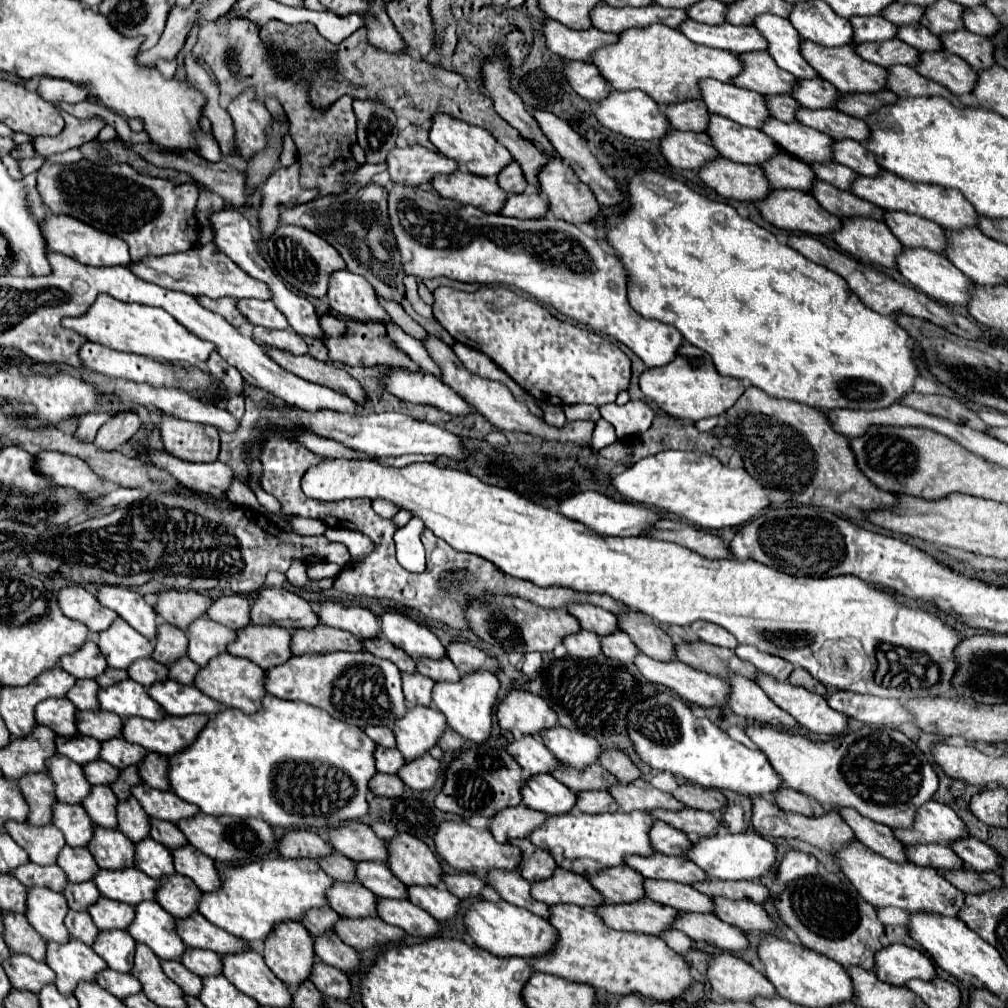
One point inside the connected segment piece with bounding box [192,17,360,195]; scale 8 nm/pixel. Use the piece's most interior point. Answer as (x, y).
(232, 47)

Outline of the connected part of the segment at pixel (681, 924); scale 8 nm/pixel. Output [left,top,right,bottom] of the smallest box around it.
[674,911,748,951]

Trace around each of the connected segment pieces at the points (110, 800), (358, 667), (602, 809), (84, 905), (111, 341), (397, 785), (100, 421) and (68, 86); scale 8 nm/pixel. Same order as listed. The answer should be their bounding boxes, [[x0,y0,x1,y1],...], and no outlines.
[[84,787,116,829],[264,651,406,729],[576,791,618,813],[62,881,100,911],[62,295,216,367],[368,773,404,797],[76,407,110,443],[36,77,88,105]]

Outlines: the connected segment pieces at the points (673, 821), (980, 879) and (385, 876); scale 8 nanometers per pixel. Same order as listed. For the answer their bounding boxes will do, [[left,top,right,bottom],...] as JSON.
[[648,807,720,837],[944,867,1002,893],[356,863,406,899]]

